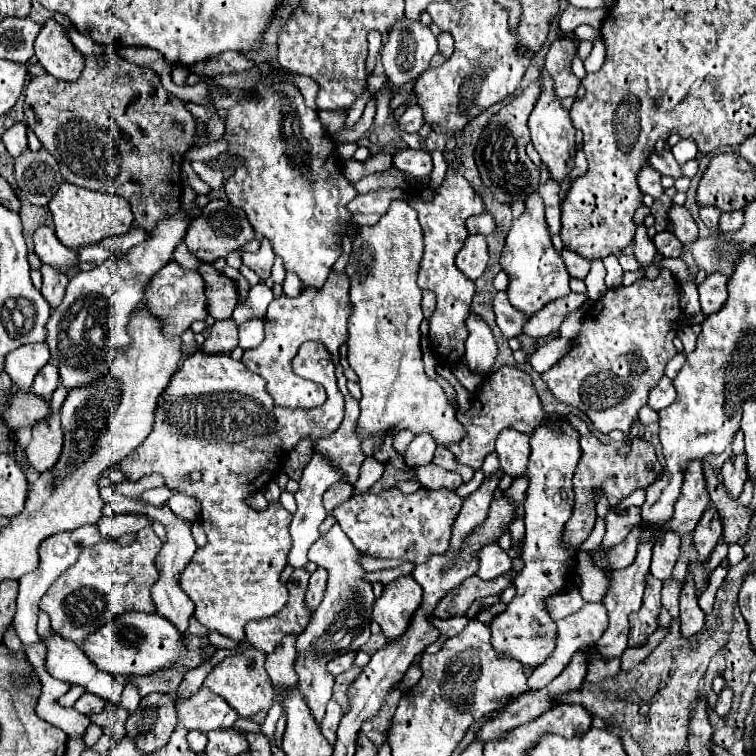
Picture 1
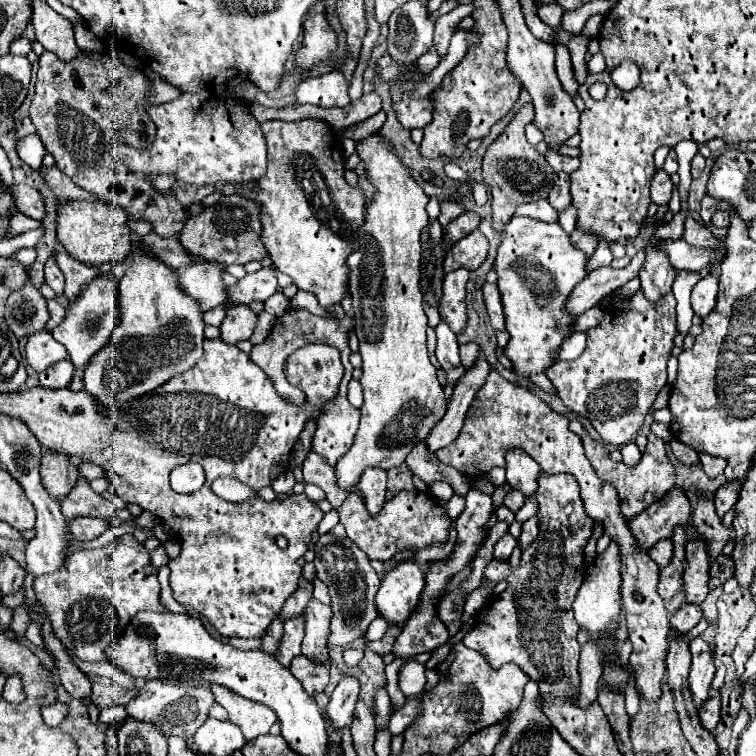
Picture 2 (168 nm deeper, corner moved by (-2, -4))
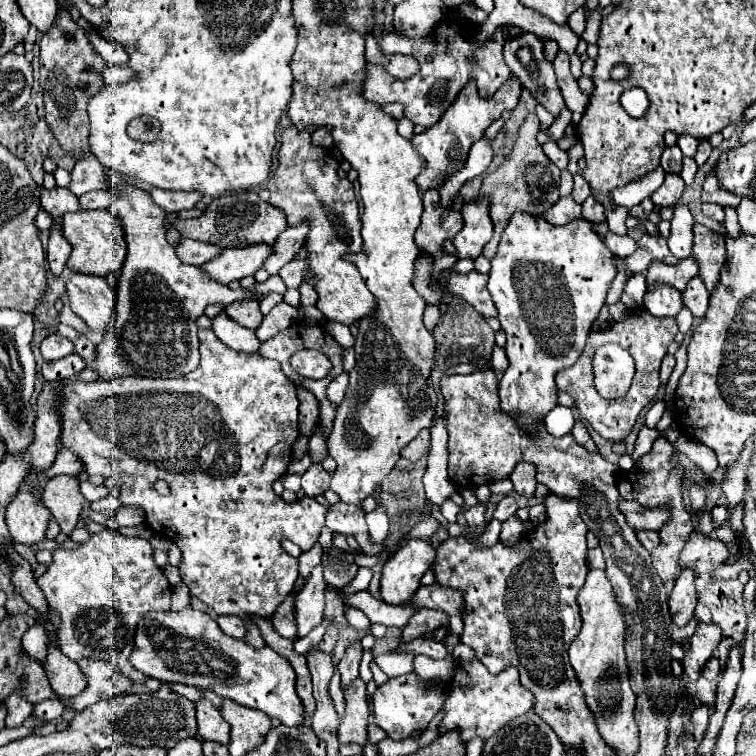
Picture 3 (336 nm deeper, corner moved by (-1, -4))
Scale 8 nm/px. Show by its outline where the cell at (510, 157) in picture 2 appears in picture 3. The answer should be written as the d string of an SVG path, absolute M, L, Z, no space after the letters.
M527 114L527 118L523 120L523 124L519 126L519 136L517 142L513 146L513 152L507 156L507 160L493 172L487 174L483 178L483 186L479 196L487 198L489 202L489 214L491 220L495 224L495 232L493 238L489 240L489 244L483 248L483 256L487 260L493 260L499 238L509 222L509 218L513 216L513 212L523 210L529 214L541 214L543 210L547 210L547 206L553 206L559 198L559 168L543 154L539 142L537 142L537 132L539 132L539 120L535 114Z

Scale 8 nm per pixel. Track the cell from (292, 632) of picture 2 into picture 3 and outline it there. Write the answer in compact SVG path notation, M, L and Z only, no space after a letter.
M315 566L311 578L305 582L303 590L295 598L295 622L297 638L307 636L315 626L321 624L325 608L325 580L323 566Z

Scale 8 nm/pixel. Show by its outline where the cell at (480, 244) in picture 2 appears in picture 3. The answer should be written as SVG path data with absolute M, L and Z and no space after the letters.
M469 202L461 210L465 226L463 230L453 238L455 246L455 256L459 260L471 258L475 260L481 256L483 246L491 240L493 236L493 222L487 212L487 202Z

